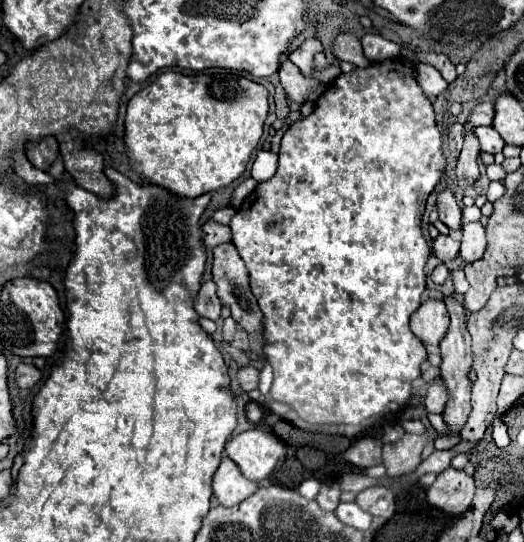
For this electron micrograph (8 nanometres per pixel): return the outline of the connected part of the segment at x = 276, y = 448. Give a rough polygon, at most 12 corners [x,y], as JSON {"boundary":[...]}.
{"boundary":[[268,429],[226,443],[252,481],[270,477],[286,443]]}

